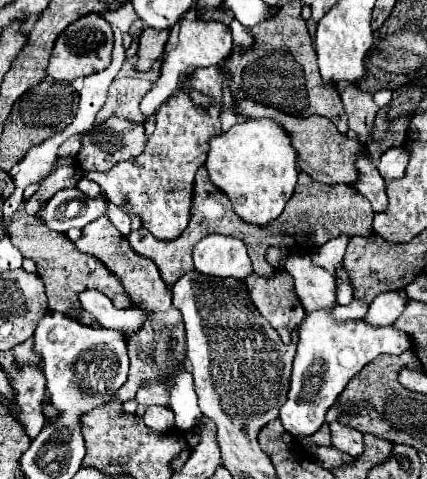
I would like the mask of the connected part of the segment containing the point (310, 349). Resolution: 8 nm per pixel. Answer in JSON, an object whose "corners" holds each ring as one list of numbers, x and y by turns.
{"corners":[[331,310,307,312,303,322,297,326,297,334,299,342,293,362,289,398,279,414,285,430,297,440,311,436,321,428,327,410,365,364,379,354,403,354,411,348,407,334,395,326,371,326,365,320,335,320]]}

